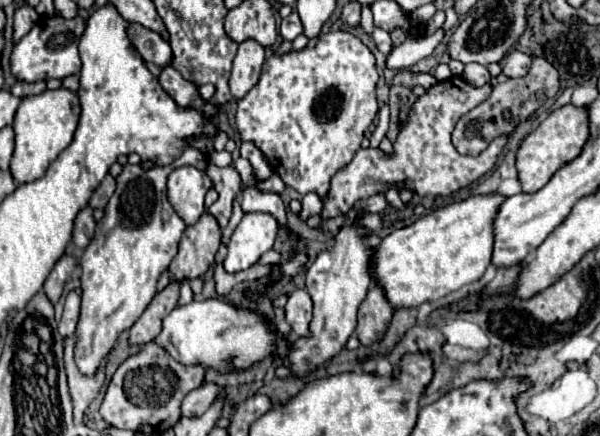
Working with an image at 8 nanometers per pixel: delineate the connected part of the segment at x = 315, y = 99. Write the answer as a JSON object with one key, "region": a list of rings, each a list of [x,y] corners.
{"region":[[[329,31],[321,35],[313,47],[265,59],[261,81],[243,99],[239,99],[237,129],[243,141],[251,141],[261,149],[271,163],[271,169],[277,171],[285,185],[293,187],[301,195],[315,191],[325,197],[331,177],[343,165],[350,163],[355,151],[361,147],[367,127],[377,115],[377,79],[379,75],[373,53],[351,33]]]}

